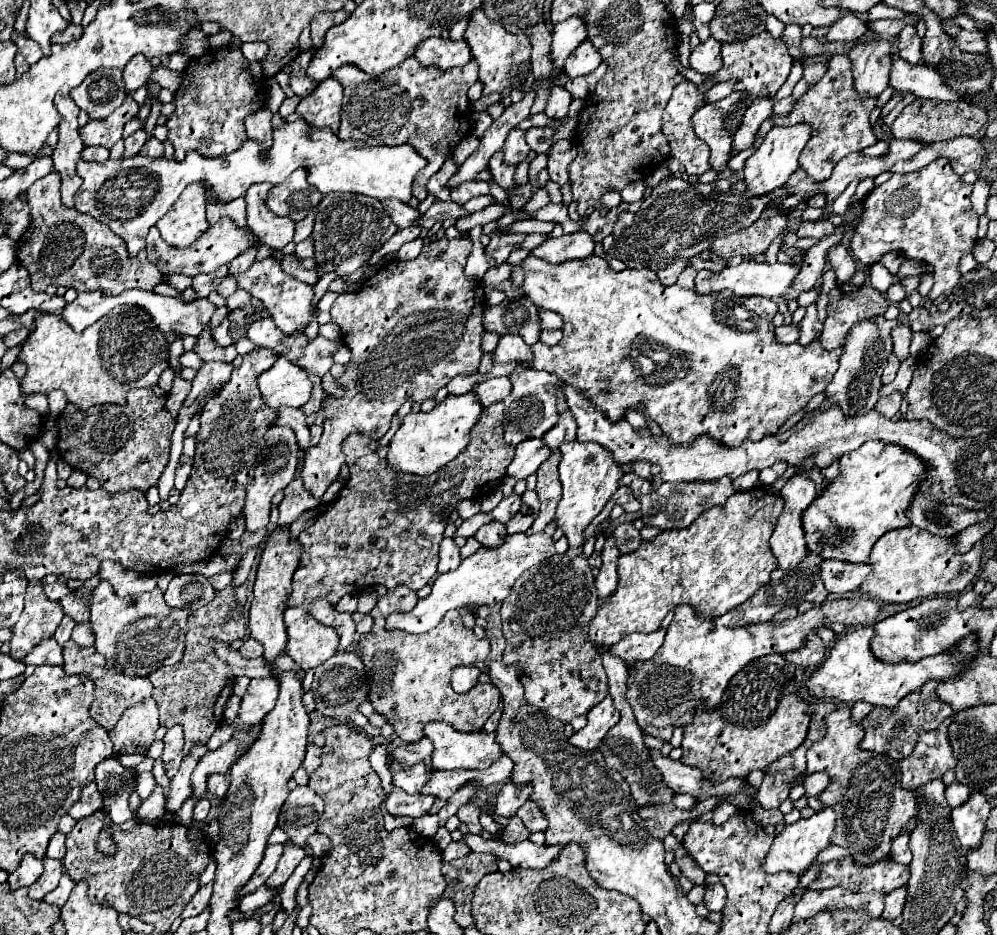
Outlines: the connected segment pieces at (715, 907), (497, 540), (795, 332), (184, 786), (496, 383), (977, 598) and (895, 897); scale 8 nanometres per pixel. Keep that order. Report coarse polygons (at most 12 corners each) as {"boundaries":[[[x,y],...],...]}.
{"boundaries":[[[707,885],[703,901],[709,911],[725,905],[725,887]],[[491,521],[475,539],[483,547],[499,547],[507,537],[505,525]],[[781,325],[775,329],[775,341],[789,345],[799,339],[799,327]],[[195,746],[171,779],[165,811],[177,813],[191,795],[191,773],[209,749]],[[493,377],[473,391],[481,405],[503,401],[509,395],[509,377]],[[963,591],[959,595],[959,611],[967,607],[977,607],[981,603],[981,595]],[[899,887],[885,897],[885,919],[895,919],[905,907],[907,889]]]}

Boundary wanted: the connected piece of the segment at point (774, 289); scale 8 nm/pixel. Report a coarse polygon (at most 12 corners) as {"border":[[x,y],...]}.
{"border":[[745,259],[721,271],[701,269],[697,293],[737,297],[785,293],[797,265]]}

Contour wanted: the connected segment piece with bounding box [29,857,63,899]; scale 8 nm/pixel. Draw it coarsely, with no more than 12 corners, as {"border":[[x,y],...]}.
{"border":[[45,857],[41,877],[29,887],[33,899],[53,891],[63,875],[59,859]]}

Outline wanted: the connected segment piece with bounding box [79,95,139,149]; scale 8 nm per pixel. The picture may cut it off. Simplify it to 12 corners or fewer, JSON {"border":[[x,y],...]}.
{"border":[[133,97],[79,129],[85,145],[111,149],[139,111]]}

